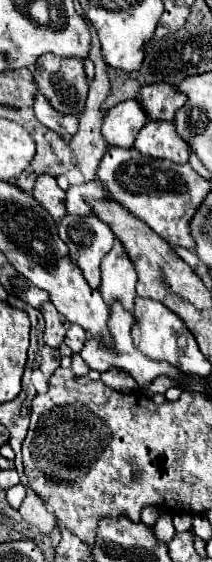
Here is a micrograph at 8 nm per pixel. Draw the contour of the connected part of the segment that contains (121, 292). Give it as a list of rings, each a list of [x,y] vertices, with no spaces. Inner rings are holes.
[[[117,238],[111,252],[101,260],[101,274],[103,274],[103,282],[99,286],[99,292],[103,300],[107,304],[111,304],[111,300],[119,300],[127,310],[131,310],[133,300],[137,296],[135,292],[137,272],[127,250]]]

